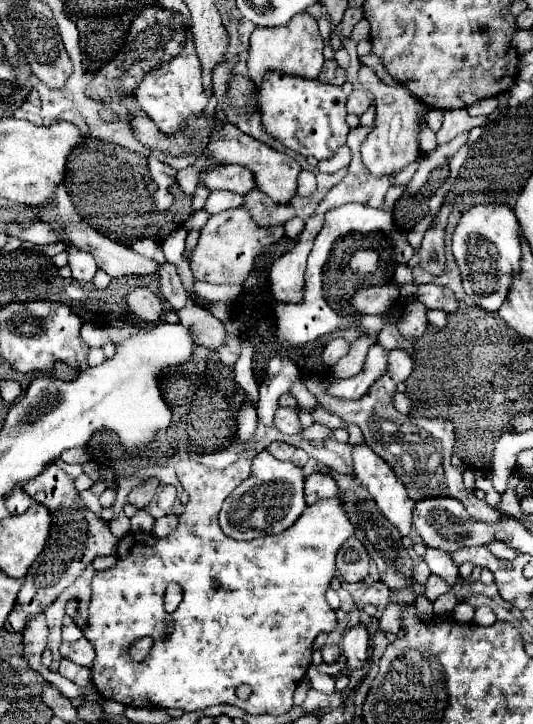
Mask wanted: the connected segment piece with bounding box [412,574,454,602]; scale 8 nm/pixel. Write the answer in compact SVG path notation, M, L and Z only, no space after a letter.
M432 574L432 576L428 578L428 584L426 584L426 586L412 584L412 592L414 592L416 596L426 594L426 598L428 598L430 602L434 602L438 596L442 596L442 594L450 592L452 588L454 588L454 586L450 586L446 580L442 580L442 578L440 578L440 576L436 576L436 574Z

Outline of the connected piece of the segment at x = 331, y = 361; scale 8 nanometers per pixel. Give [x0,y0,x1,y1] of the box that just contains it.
[322,338,350,368]

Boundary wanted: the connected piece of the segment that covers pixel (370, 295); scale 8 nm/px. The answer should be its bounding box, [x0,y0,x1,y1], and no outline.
[348,284,400,316]

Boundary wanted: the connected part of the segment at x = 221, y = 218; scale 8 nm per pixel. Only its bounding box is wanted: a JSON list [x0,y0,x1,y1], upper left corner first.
[190,206,284,284]

